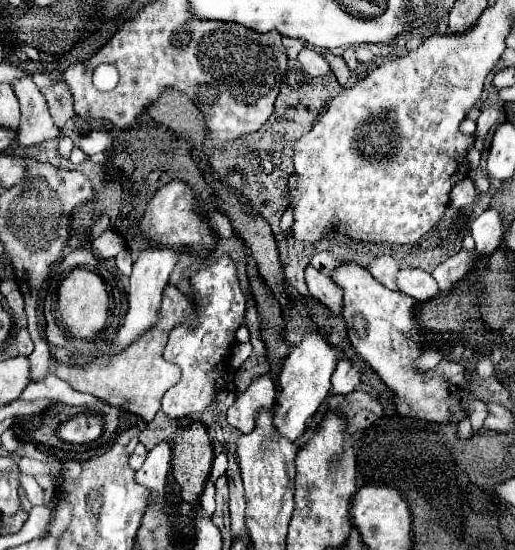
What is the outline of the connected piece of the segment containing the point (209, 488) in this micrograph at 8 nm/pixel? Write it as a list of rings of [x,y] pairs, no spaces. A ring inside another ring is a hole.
[[[210,481],[206,483],[204,493],[200,495],[200,507],[202,507],[204,515],[206,515],[208,519],[212,519],[212,513],[214,513],[214,509],[216,509],[216,503],[214,503],[214,485],[212,485]]]

